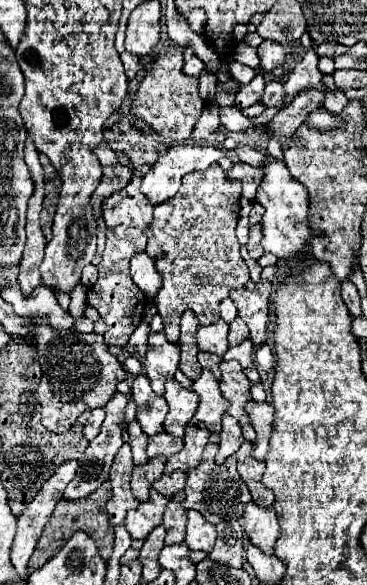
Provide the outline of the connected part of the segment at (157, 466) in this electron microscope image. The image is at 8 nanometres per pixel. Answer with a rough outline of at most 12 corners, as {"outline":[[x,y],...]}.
{"outline":[[165,458],[135,466],[131,490],[147,500],[153,482],[163,476]]}

